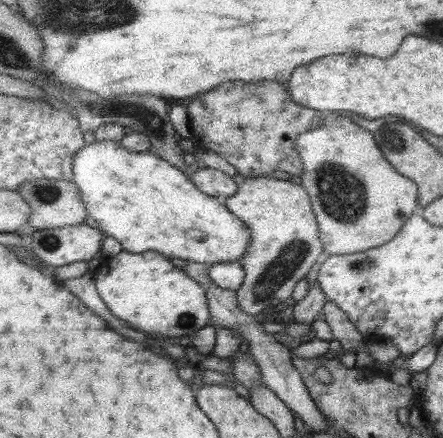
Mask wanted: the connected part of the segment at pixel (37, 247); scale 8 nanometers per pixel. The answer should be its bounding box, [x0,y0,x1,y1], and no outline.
[30,224,103,268]

